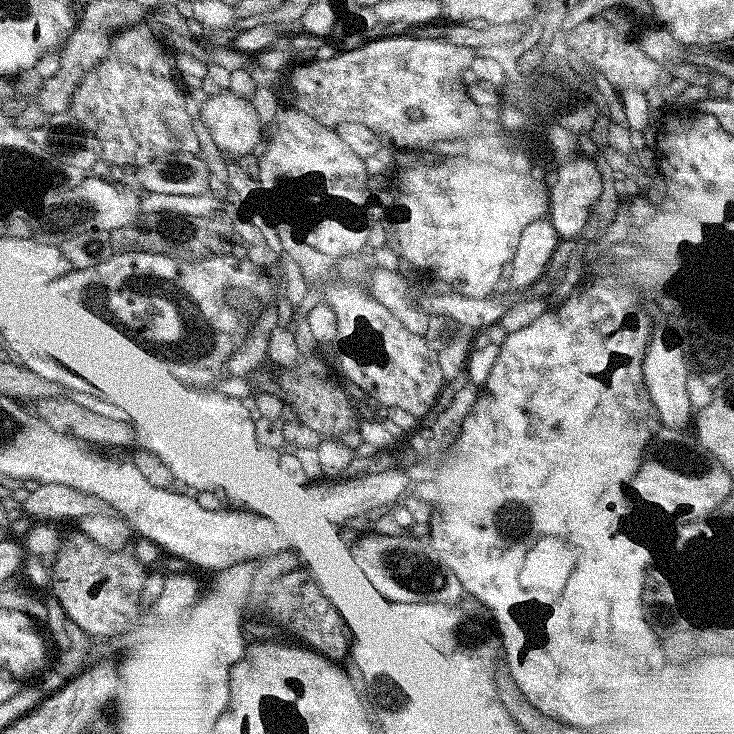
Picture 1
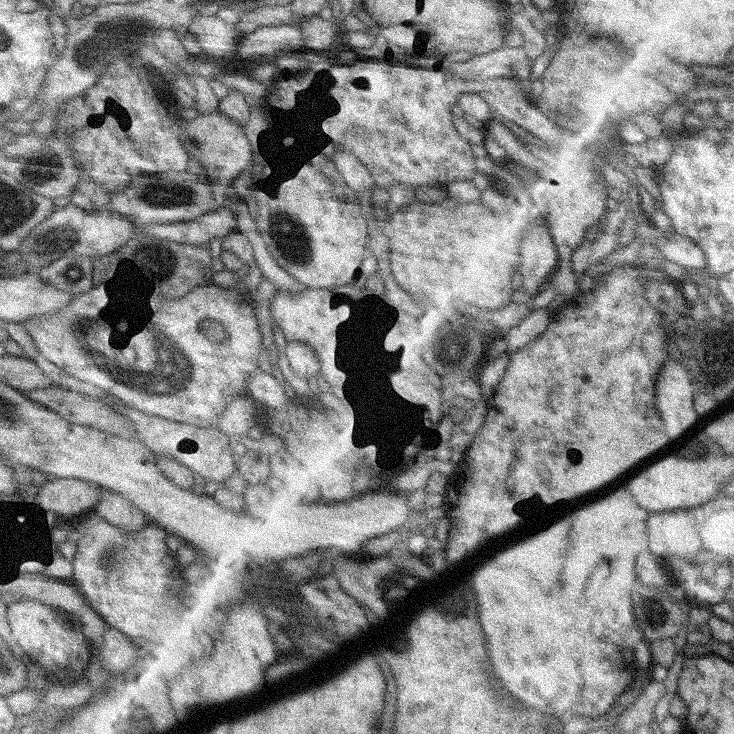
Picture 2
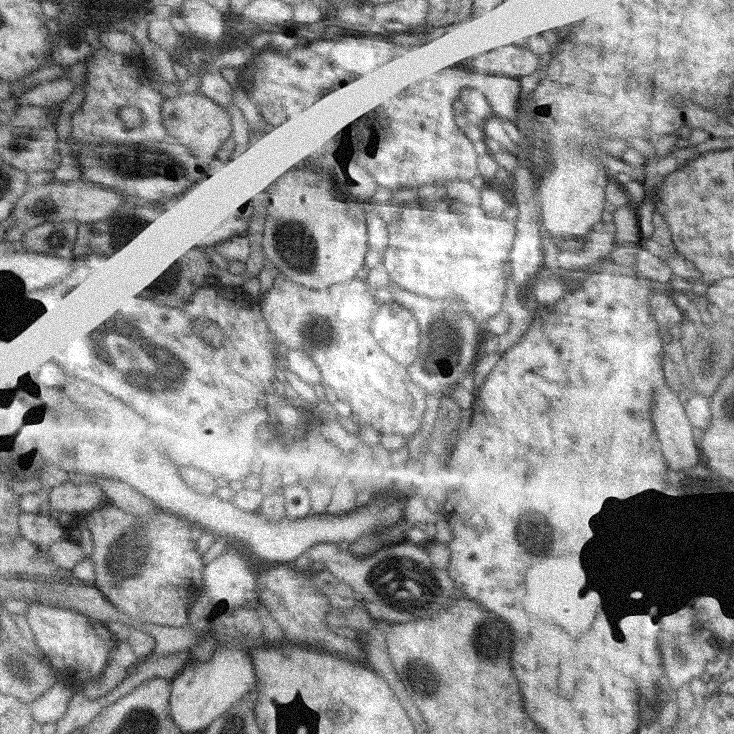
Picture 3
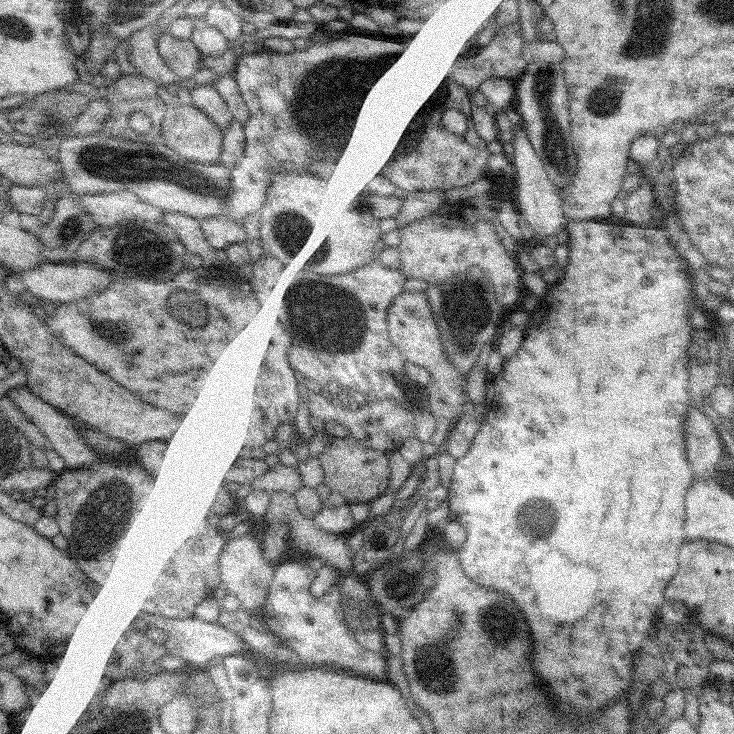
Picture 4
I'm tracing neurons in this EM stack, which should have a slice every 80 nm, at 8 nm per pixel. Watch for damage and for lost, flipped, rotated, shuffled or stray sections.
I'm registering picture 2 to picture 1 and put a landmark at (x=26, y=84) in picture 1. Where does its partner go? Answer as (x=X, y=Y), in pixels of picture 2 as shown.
(x=1, y=115)

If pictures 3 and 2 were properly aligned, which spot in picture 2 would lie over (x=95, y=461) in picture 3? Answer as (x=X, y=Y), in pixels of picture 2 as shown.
(x=77, y=463)

